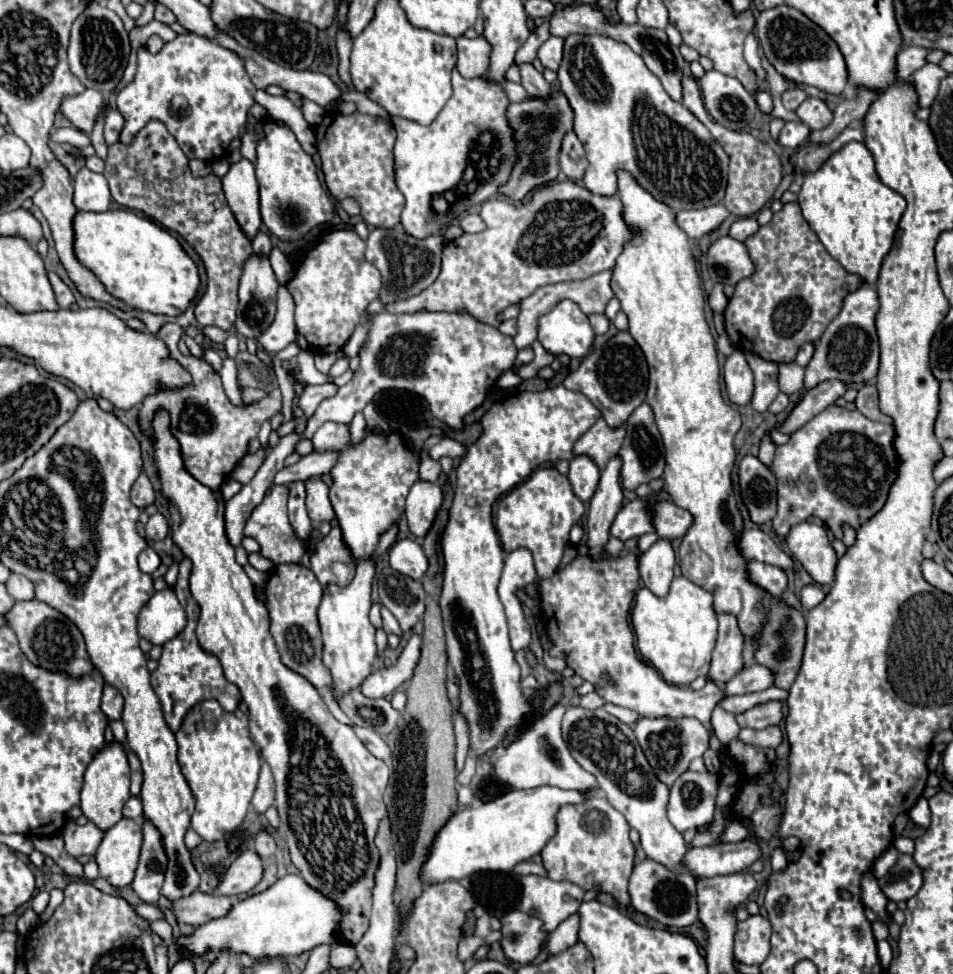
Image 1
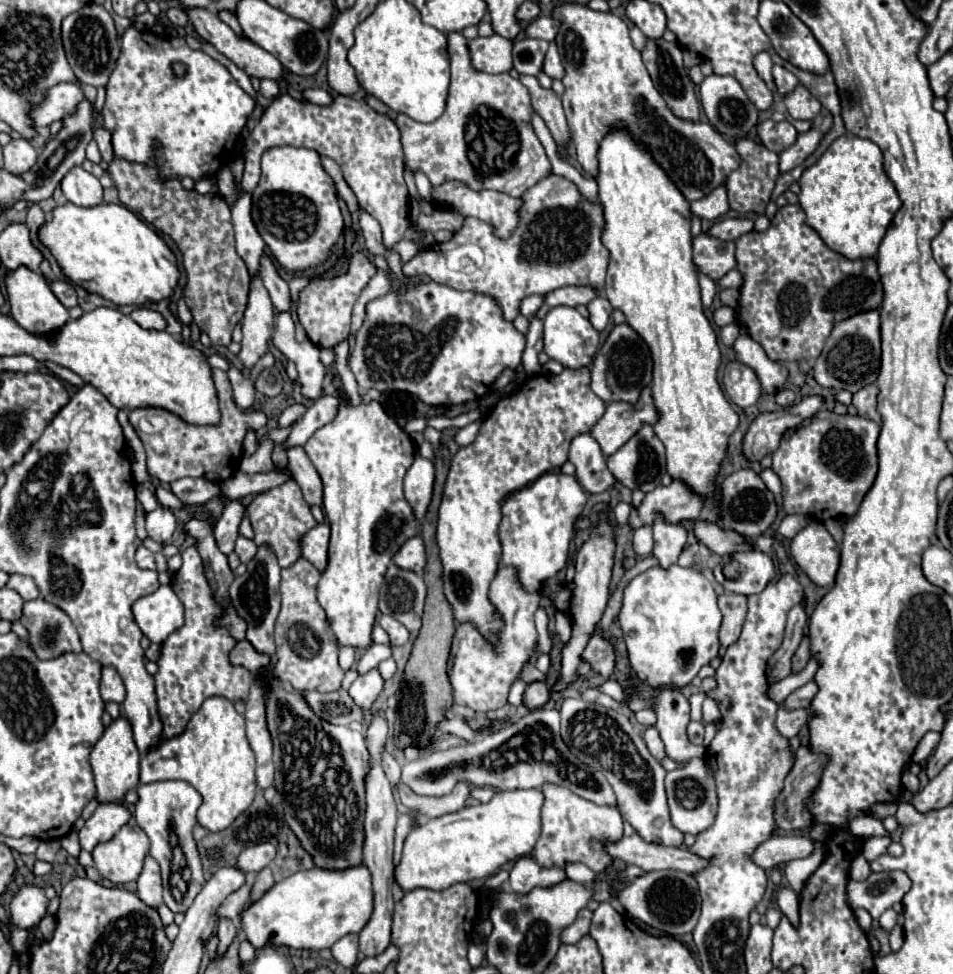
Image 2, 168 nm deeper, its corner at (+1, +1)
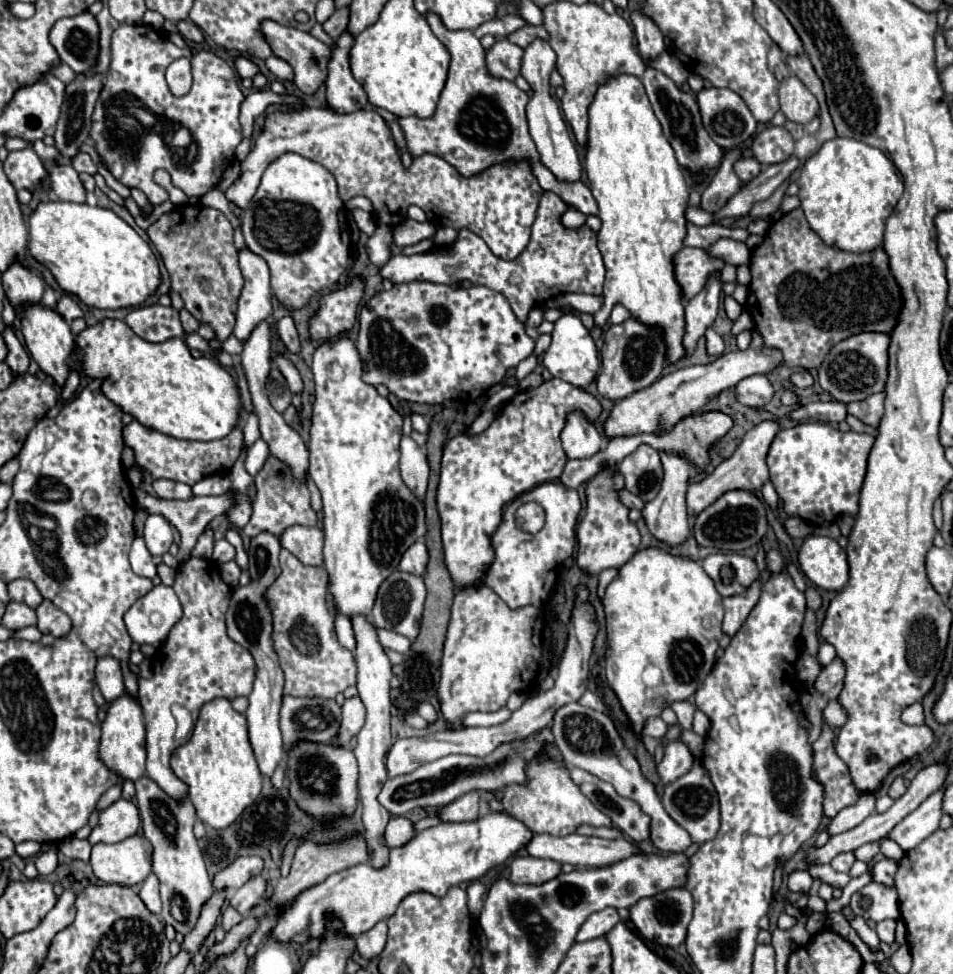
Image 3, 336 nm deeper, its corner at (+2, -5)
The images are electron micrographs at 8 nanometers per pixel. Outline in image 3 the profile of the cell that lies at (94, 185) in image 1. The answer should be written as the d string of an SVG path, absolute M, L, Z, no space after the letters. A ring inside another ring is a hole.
M43 161L51 189L57 193L61 201L71 201L71 203L85 203L85 189L79 181L77 171L71 165L57 163L57 161Z

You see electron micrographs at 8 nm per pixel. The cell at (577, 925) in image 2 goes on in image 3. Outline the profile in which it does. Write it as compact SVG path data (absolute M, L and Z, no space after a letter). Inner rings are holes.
M613 907L591 913L589 919L581 925L581 929L577 933L577 941L589 941L589 939L601 937L601 935L609 933L619 921L621 921L621 917L619 917L617 909L613 909Z

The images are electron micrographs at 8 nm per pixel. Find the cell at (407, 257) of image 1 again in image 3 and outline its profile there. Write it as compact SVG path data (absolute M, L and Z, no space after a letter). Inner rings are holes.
M351 209L351 215L353 215L355 223L359 225L359 229L361 229L363 233L371 235L371 233L375 231L375 219L373 219L373 215L371 215L371 213L361 211L361 209Z

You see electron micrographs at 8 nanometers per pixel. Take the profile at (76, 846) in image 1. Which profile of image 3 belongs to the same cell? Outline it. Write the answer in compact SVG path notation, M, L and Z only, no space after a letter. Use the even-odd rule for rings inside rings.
M119 799L99 815L99 823L89 835L91 845L95 843L119 843L135 835L141 827L141 815L133 801Z

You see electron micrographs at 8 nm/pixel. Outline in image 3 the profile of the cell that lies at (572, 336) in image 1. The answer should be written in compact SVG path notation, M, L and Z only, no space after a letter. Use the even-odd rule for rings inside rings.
M561 315L559 321L555 321L555 329L551 333L553 341L549 349L543 353L543 365L549 369L549 373L557 379L563 379L579 389L587 389L591 381L597 377L599 371L599 353L595 347L595 341L591 339L589 331L583 327L579 317L575 315Z

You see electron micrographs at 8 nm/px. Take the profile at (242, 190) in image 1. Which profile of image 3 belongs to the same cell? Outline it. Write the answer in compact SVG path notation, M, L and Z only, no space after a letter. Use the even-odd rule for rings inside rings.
M249 249L239 253L241 271L245 277L245 285L241 289L239 307L237 307L237 323L235 323L235 337L245 341L251 331L265 319L271 317L271 285L269 285L269 267L261 257L255 257Z

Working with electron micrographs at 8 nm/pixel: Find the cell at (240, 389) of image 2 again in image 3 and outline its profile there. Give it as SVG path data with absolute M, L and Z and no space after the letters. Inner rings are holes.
M251 413L251 415L247 415L247 419L243 423L243 447L251 447L259 437L261 437L261 433L259 433L257 415Z

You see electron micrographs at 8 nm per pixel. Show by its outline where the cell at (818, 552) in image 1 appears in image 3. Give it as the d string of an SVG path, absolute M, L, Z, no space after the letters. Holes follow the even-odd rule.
M809 535L803 541L799 567L807 579L827 591L839 591L849 581L847 553L831 537Z

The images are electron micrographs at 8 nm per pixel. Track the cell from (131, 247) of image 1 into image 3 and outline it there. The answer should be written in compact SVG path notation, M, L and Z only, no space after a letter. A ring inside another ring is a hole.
M47 201L39 203L29 217L29 253L43 263L59 287L71 295L77 295L85 305L97 309L121 309L139 307L161 283L157 259L147 241L143 241L121 217L103 207L89 207L87 203Z

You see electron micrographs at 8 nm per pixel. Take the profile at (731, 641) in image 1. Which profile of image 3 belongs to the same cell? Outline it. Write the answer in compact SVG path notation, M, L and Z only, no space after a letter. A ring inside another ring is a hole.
M757 579L753 581L741 595L733 595L723 599L723 607L725 607L725 619L723 619L723 633L727 635L735 635L739 631L739 627L743 625L743 621L747 619L747 615L751 613L751 609L757 605L759 595L761 595L761 585L763 581Z

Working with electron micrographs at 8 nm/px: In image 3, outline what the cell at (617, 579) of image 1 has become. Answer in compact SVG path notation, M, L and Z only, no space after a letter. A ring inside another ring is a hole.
M669 727L667 731L667 747L665 747L665 757L663 761L657 765L657 773L663 781L663 785L673 783L675 779L679 779L681 775L685 775L691 765L693 765L693 755L687 749L685 743L679 741L679 727Z

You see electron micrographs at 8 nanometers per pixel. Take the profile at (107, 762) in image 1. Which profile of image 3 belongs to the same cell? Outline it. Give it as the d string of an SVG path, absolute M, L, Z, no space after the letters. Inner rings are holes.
M123 693L115 701L111 701L107 717L101 725L99 757L111 771L115 771L123 779L137 781L139 777L145 775L145 721L141 705L135 697Z

